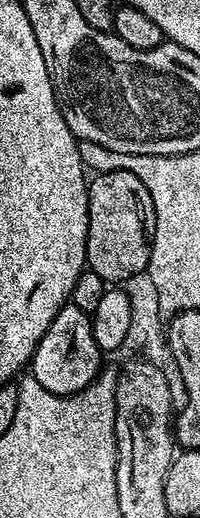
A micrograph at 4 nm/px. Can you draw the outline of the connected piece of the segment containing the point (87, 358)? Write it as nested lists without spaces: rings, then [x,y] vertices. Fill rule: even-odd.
[[[66,304],[60,309],[58,316],[54,316],[50,328],[46,328],[42,340],[38,340],[38,348],[30,363],[30,376],[34,380],[38,380],[38,384],[42,384],[42,388],[46,388],[46,392],[77,394],[86,389],[100,373],[102,369],[102,359],[100,360],[100,358],[102,358],[102,351],[98,348],[98,340],[94,340],[91,317],[86,312],[82,312],[82,308]]]

